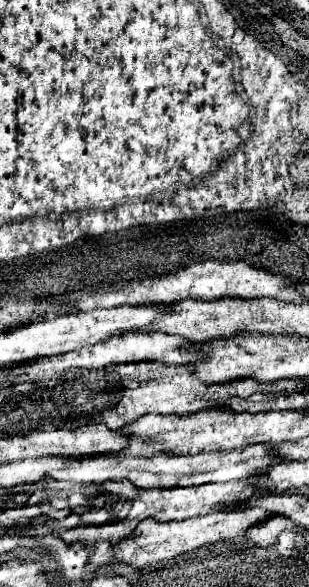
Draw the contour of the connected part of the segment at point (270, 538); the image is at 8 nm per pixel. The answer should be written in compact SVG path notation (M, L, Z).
M277 515L264 522L250 526L250 528L244 532L244 538L253 541L258 547L272 548L276 543L280 532L292 527L292 520Z

